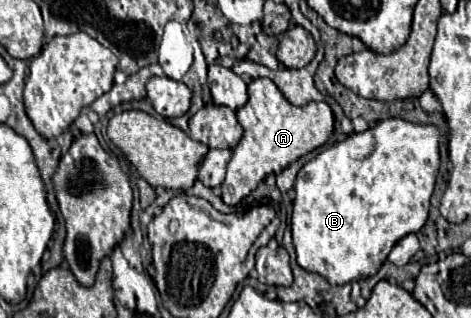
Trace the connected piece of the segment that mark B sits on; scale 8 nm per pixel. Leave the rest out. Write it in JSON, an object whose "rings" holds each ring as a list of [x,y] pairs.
{"rings":[[[404,119],[378,121],[374,127],[352,133],[308,161],[296,177],[296,199],[292,213],[292,239],[298,265],[320,273],[332,285],[366,279],[386,261],[392,245],[408,233],[416,233],[428,219],[430,195],[434,191],[440,153],[436,125],[416,125]]]}

